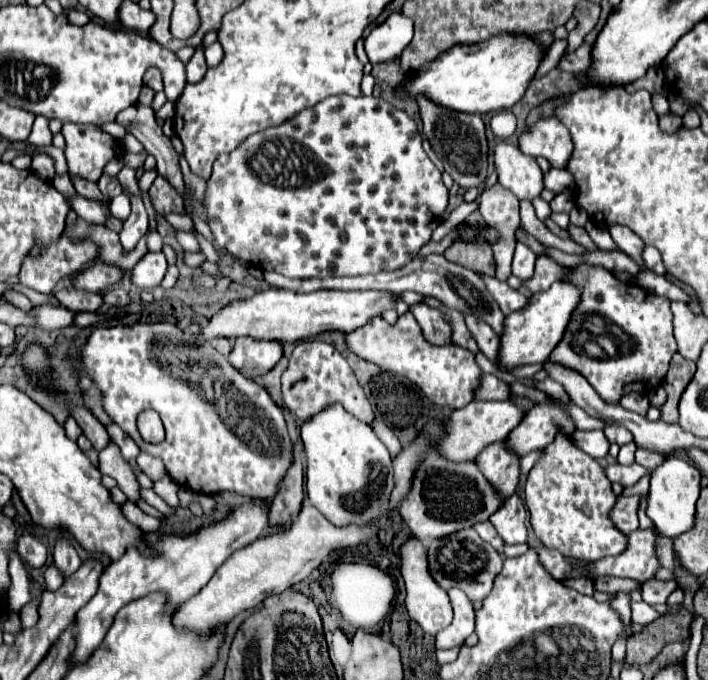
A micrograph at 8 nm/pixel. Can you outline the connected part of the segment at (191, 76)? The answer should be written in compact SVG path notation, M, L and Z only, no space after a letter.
M198 48L196 54L190 58L190 62L186 64L186 74L188 74L188 82L198 82L204 74L206 74L206 60L204 60L204 50Z

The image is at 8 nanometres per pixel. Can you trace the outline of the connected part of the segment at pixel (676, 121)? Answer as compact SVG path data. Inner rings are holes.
M670 112L668 116L662 116L662 118L660 118L660 130L666 132L666 134L668 134L668 132L674 134L680 126L682 126L682 118L676 116L676 114L672 114L672 112Z

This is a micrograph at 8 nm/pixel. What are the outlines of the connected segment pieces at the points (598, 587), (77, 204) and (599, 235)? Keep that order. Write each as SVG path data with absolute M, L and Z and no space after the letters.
M598 578L594 582L594 590L596 592L626 592L626 594L632 594L634 590L640 590L640 582L638 580L632 580L632 578Z
M76 196L72 200L72 210L80 218L84 218L86 222L92 222L92 224L104 224L106 216L108 216L108 212L102 206L98 206L94 200L88 200L88 198L82 198L82 196Z
M589 219L585 229L599 249L606 251L620 250L612 240L608 227L605 224Z

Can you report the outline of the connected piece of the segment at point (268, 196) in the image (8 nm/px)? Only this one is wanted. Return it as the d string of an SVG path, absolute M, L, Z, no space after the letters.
M332 96L316 106L302 110L292 122L284 126L268 128L260 134L246 138L232 154L220 156L214 162L212 176L206 188L206 208L208 208L208 226L216 236L216 242L228 248L232 254L248 260L252 266L280 272L288 278L326 278L326 276L366 276L376 272L392 272L404 268L412 262L420 248L428 244L432 232L442 224L444 212L448 208L448 188L442 182L438 168L422 150L422 138L418 134L416 122L402 110L392 108L388 102L374 96Z

